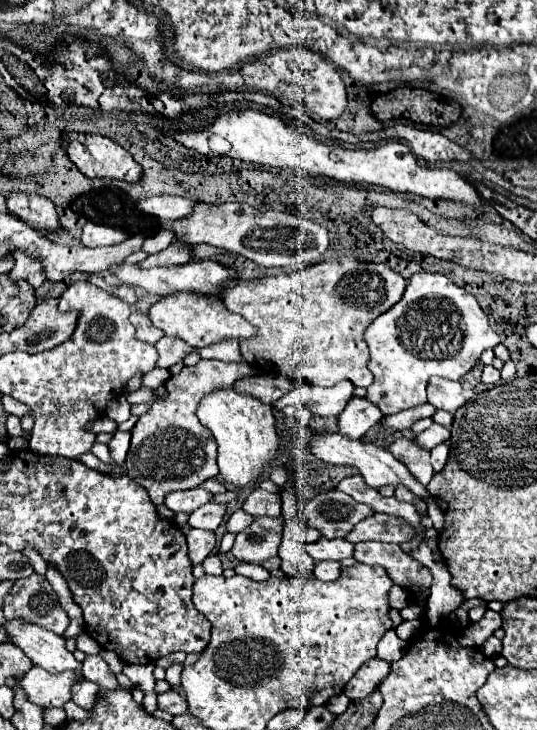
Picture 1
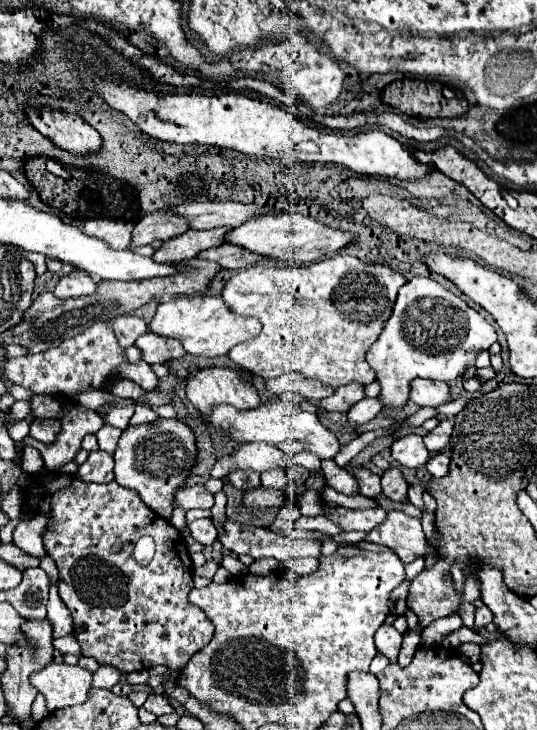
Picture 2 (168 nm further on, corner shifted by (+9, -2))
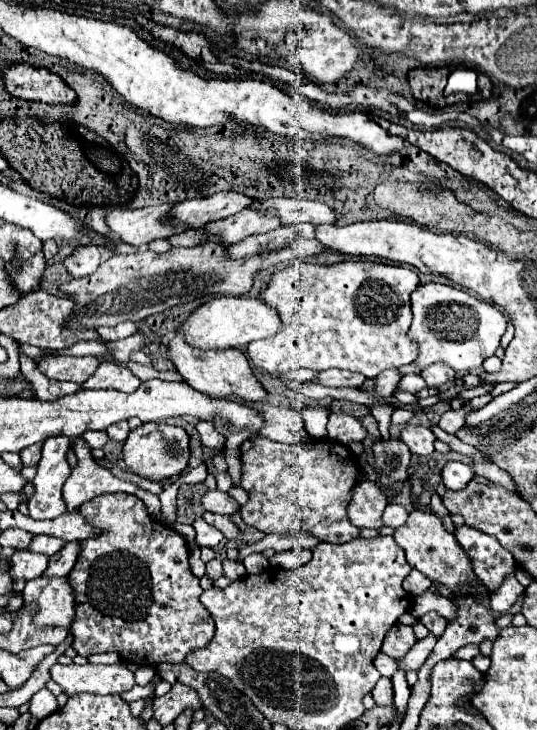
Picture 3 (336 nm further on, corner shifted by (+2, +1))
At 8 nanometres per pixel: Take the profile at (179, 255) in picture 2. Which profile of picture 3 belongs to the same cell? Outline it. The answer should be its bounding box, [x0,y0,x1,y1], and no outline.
[205,209,281,245]

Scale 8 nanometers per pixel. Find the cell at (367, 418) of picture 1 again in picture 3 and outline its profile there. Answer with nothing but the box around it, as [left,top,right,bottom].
[399,373,427,393]

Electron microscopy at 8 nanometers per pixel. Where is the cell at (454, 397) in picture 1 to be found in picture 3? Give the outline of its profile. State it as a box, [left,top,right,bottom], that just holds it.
[421,365,455,389]

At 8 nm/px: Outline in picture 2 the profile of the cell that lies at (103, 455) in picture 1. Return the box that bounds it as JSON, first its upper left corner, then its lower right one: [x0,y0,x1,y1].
[78,452,114,482]

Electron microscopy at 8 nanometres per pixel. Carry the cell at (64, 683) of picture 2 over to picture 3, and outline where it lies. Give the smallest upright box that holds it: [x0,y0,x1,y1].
[51,665,135,697]

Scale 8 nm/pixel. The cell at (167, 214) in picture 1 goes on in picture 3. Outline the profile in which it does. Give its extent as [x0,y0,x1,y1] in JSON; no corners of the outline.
[253,199,337,225]

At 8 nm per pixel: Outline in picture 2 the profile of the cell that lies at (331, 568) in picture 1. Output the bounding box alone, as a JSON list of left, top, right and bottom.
[286,558,320,574]

